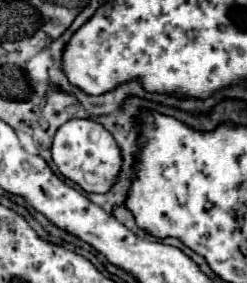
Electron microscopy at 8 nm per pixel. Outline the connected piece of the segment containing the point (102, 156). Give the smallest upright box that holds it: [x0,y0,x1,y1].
[52,120,122,194]

